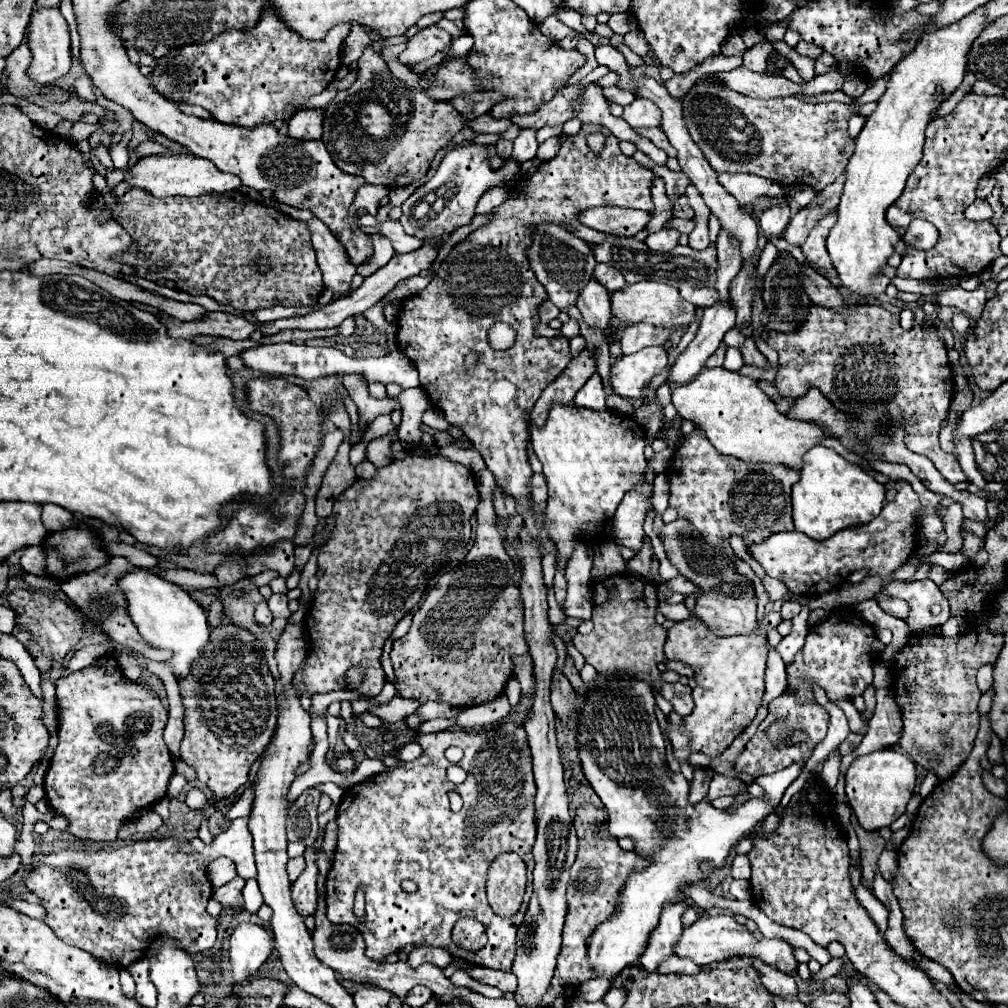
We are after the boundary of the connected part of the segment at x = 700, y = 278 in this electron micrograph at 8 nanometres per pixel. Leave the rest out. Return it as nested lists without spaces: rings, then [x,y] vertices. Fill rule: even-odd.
[[[608,235],[602,243],[592,247],[594,259],[598,263],[608,263],[616,267],[628,283],[638,281],[660,281],[660,283],[672,283],[680,295],[690,301],[694,307],[712,307],[718,301],[716,291],[716,247],[708,247],[704,251],[696,251],[690,247],[690,255],[678,255],[678,253],[656,253],[648,249],[644,241],[638,241],[634,237],[612,237]]]

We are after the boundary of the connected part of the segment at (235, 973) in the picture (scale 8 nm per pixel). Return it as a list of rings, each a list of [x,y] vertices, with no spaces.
[[[242,923],[230,937],[232,983],[240,985],[254,977],[262,963],[272,955],[274,935],[258,923]]]

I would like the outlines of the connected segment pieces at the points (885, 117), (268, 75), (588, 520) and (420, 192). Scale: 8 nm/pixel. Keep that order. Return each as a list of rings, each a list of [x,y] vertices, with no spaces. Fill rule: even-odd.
[[[980,7],[948,27],[938,27],[922,35],[914,51],[894,65],[876,111],[856,137],[856,149],[846,167],[838,221],[828,235],[828,253],[844,287],[860,297],[876,297],[890,285],[890,279],[880,275],[880,269],[894,253],[892,245],[900,241],[900,235],[888,225],[886,209],[902,195],[908,175],[920,163],[924,131],[938,117],[940,103],[960,87],[970,47],[988,23],[990,19],[984,7]]]
[[[266,9],[258,27],[254,27],[252,31],[226,31],[224,35],[212,39],[212,43],[180,47],[168,53],[164,59],[158,59],[150,75],[150,83],[168,101],[200,105],[212,115],[212,119],[220,123],[254,129],[256,125],[274,123],[276,119],[288,121],[306,103],[306,99],[318,95],[328,87],[330,81],[334,81],[334,75],[340,67],[342,43],[348,33],[350,25],[336,25],[326,39],[304,41],[280,21],[276,11]]]
[[[554,403],[548,411],[542,427],[530,427],[530,443],[544,467],[548,483],[548,501],[544,509],[544,527],[548,537],[556,543],[560,563],[554,577],[556,601],[562,605],[566,597],[564,567],[574,551],[576,537],[586,537],[588,531],[602,531],[600,515],[610,519],[620,505],[622,497],[638,485],[646,467],[644,429],[626,415],[604,411],[592,411],[570,405]]]
[[[470,143],[460,149],[452,149],[440,161],[434,177],[418,187],[404,203],[400,223],[408,235],[416,235],[418,239],[442,237],[452,233],[454,229],[468,225],[474,217],[474,209],[484,191],[496,185],[508,185],[520,179],[520,165],[514,159],[508,159],[502,169],[490,169],[490,151],[486,145]]]

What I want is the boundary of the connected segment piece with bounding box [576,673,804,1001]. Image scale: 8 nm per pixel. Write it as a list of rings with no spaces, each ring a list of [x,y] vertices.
[[[620,673],[616,677],[604,679],[598,677],[592,687],[584,693],[584,703],[578,713],[578,751],[580,751],[580,765],[584,771],[584,777],[604,803],[608,815],[610,815],[610,833],[616,835],[628,835],[634,839],[634,851],[640,857],[654,857],[654,863],[638,873],[630,871],[628,881],[622,889],[622,905],[616,915],[612,915],[608,921],[604,921],[592,935],[592,967],[600,971],[602,975],[598,979],[590,979],[588,983],[582,983],[578,989],[578,999],[584,1001],[600,1001],[606,991],[612,987],[612,977],[618,975],[624,967],[636,963],[646,947],[646,941],[652,933],[652,929],[658,923],[660,909],[664,901],[672,901],[674,895],[680,895],[680,887],[684,883],[702,883],[700,875],[700,863],[712,861],[714,871],[720,871],[724,865],[724,859],[728,857],[730,849],[750,835],[750,831],[760,825],[770,811],[774,811],[788,789],[788,785],[798,777],[804,763],[794,763],[792,767],[764,775],[758,779],[758,785],[764,787],[768,799],[750,799],[742,807],[738,807],[734,813],[720,811],[712,807],[710,803],[702,801],[698,805],[688,803],[688,791],[690,783],[684,779],[682,773],[670,773],[666,759],[664,759],[664,737],[656,721],[656,705],[654,705],[654,691],[652,685],[646,681],[640,681],[632,677],[630,673]]]

